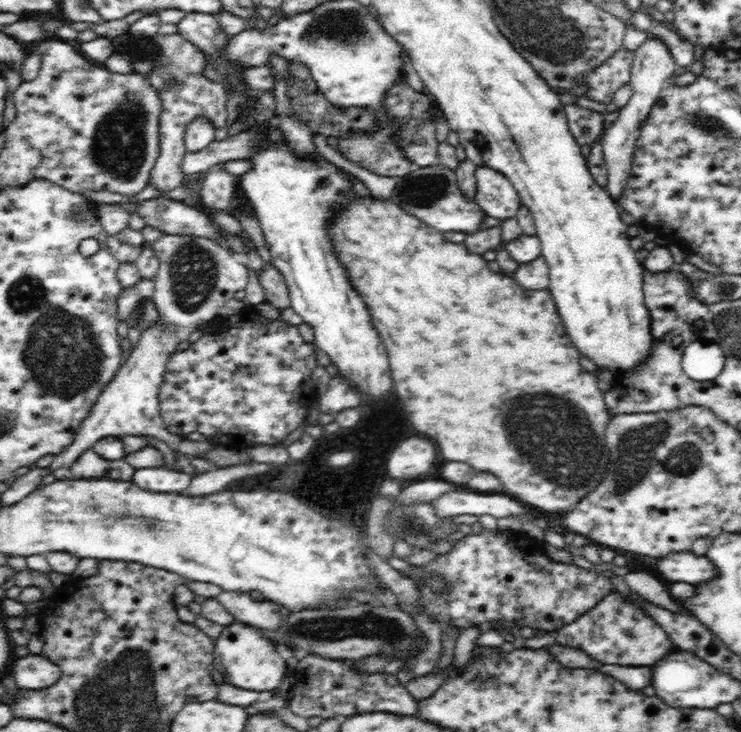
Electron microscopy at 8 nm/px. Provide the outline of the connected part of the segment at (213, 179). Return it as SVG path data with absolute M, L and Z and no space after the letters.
M223 163L212 165L212 168L205 172L199 192L202 209L208 214L212 211L226 210L232 194L238 189L237 182L238 177L226 171Z

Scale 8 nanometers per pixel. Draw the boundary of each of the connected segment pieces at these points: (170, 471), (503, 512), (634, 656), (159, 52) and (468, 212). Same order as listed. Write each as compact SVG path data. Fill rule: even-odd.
M167 466L135 469L132 478L144 490L180 494L192 480L190 475Z
M450 490L438 495L432 502L435 515L440 518L453 518L460 514L491 514L497 519L511 514L528 515L521 502L516 502L504 494L484 494L474 490Z
M616 590L600 599L574 622L556 630L554 637L556 643L583 650L600 663L622 666L652 667L670 653L674 646L668 633L650 615Z
M178 32L156 33L149 39L134 38L134 42L124 53L129 55L130 59L135 56L154 62L151 73L145 77L153 88L158 90L162 114L160 114L158 127L160 150L156 164L151 170L150 184L160 192L168 192L182 184L185 176L180 165L183 156L187 153L184 142L186 126L196 118L204 118L210 121L216 129L224 127L228 117L227 91L221 83L206 79L202 75L207 65L204 53Z
M444 165L429 167L417 167L410 174L405 174L396 180L396 188L392 192L392 202L396 202L402 210L420 218L428 226L440 230L440 232L466 232L469 234L478 230L482 220L486 218L486 213L480 209L475 199L464 195L459 191L455 181L455 170Z

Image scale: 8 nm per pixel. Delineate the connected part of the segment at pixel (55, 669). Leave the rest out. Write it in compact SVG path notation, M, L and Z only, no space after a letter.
M45 654L14 657L10 666L20 688L46 688L55 685L61 677L60 667L48 660Z

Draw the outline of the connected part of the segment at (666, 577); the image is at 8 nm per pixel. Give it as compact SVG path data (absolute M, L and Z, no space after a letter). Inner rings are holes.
M692 551L674 552L658 558L651 569L666 582L686 582L698 585L700 582L716 579L718 569L705 554L697 556Z

